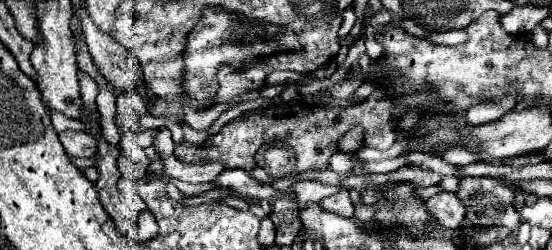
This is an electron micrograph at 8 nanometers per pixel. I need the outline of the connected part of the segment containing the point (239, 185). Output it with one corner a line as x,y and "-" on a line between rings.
227,169
215,181
219,183
221,189
231,189
231,191
235,191
241,197
247,195
247,197
255,197
255,199
261,199
261,197
277,199
277,197
285,197
287,195
285,191
277,191
271,185
267,185
267,183
251,179
243,169
235,169
235,171

